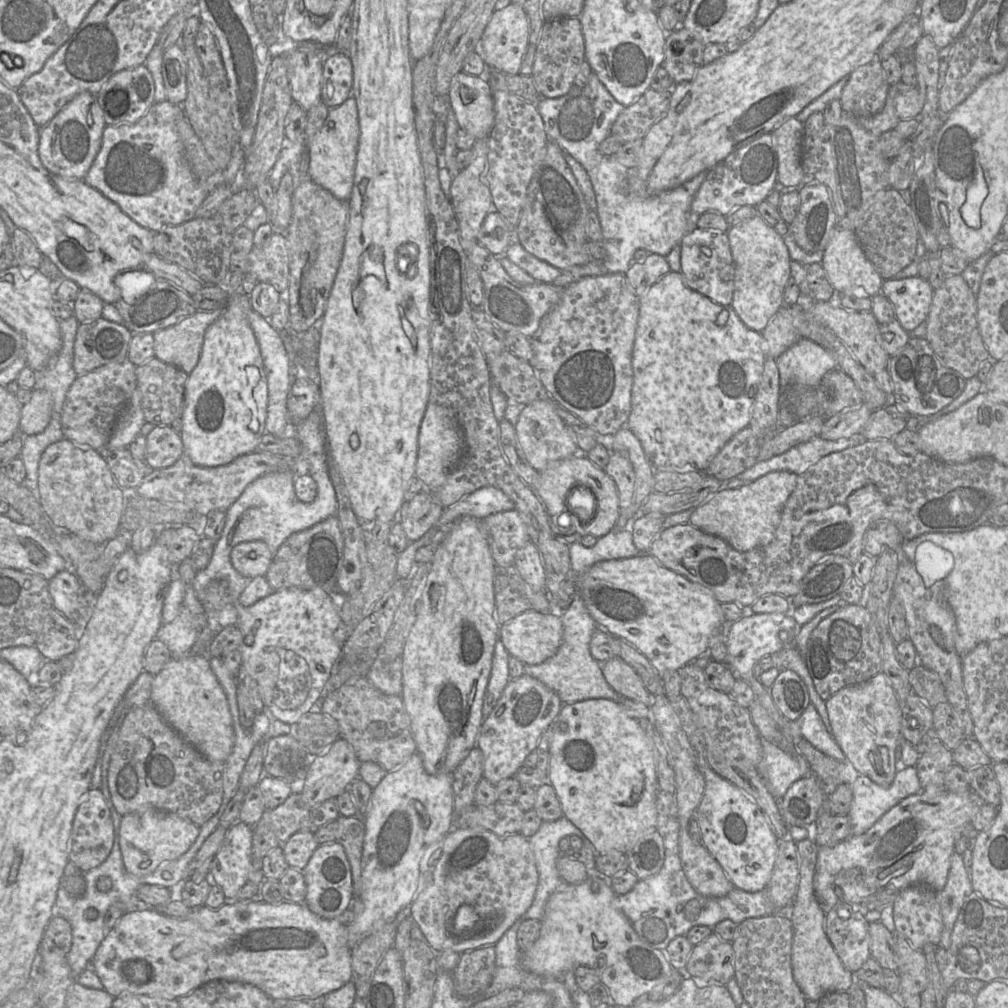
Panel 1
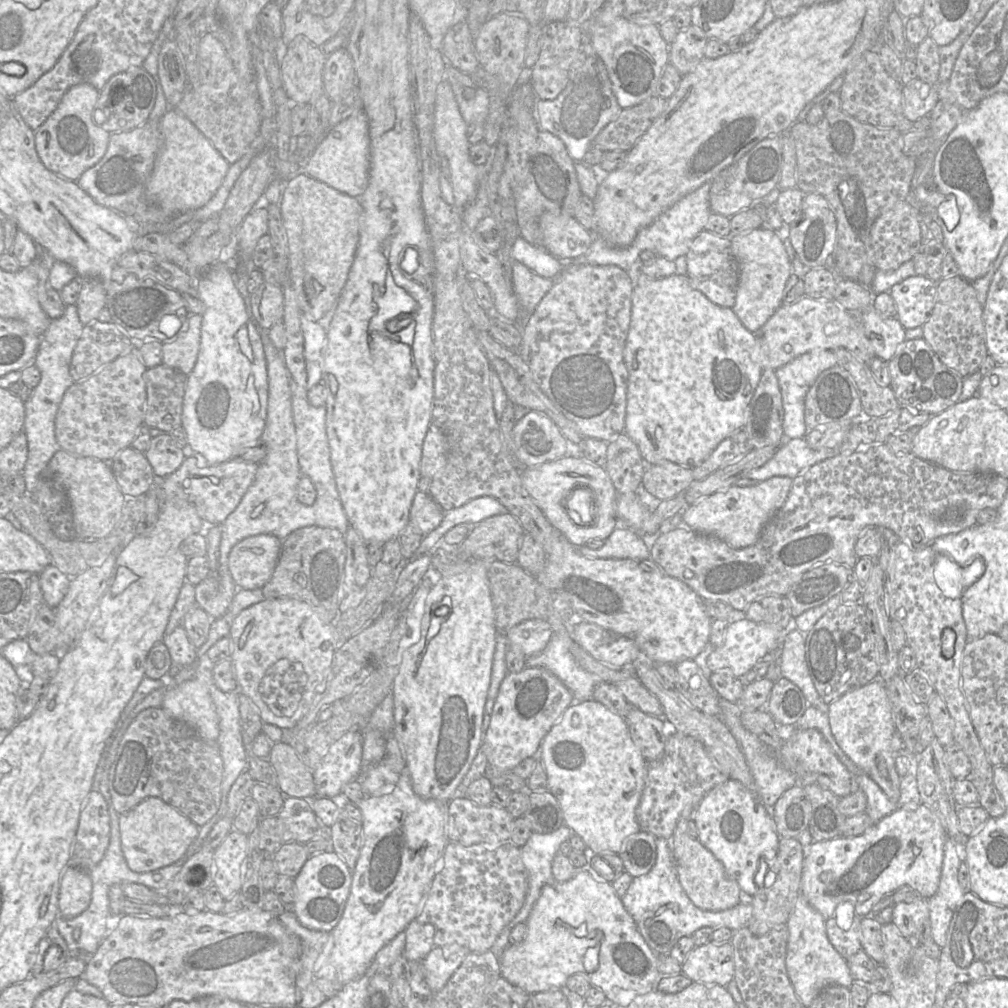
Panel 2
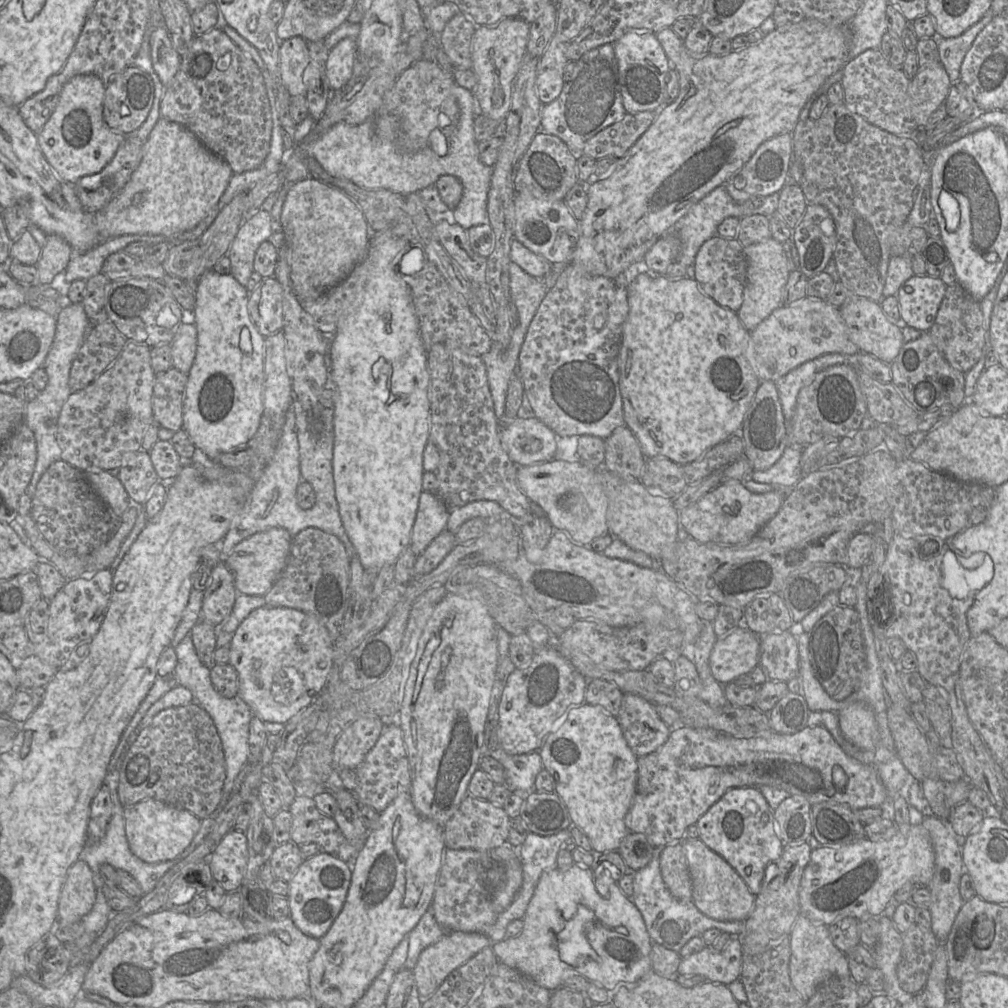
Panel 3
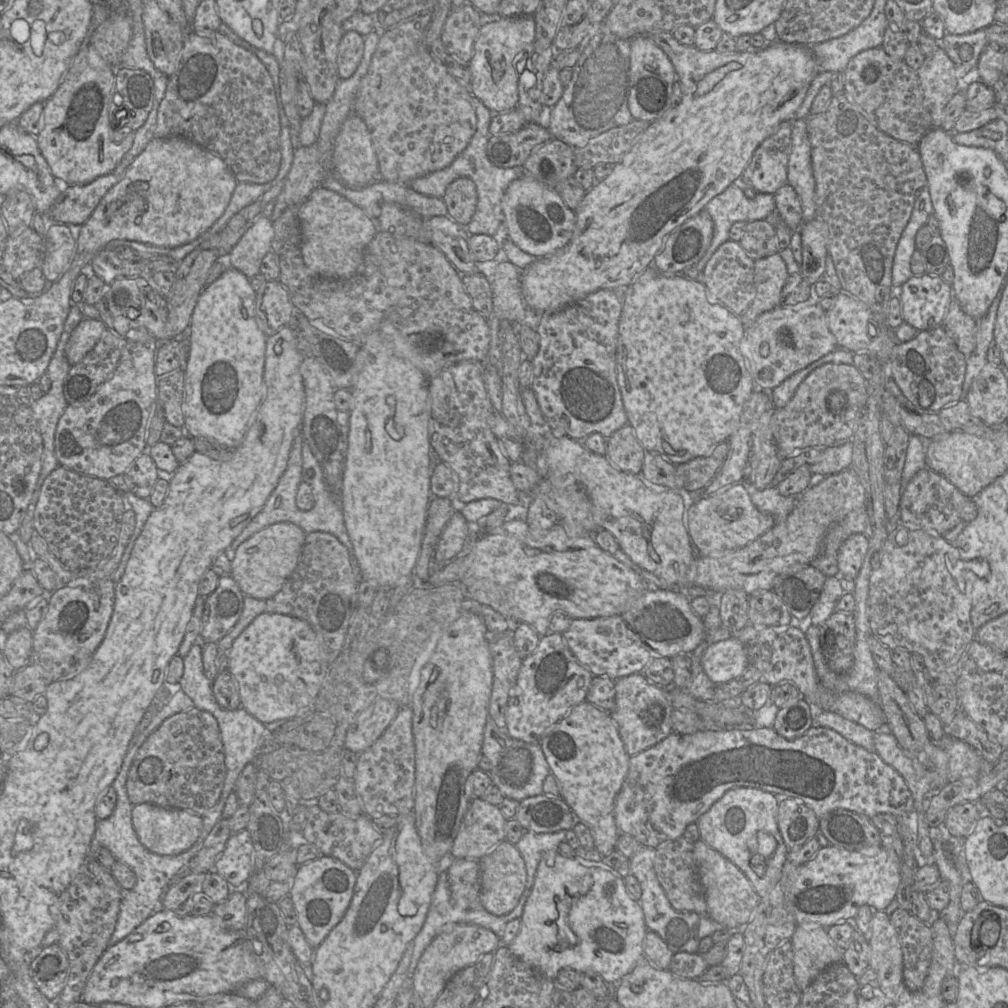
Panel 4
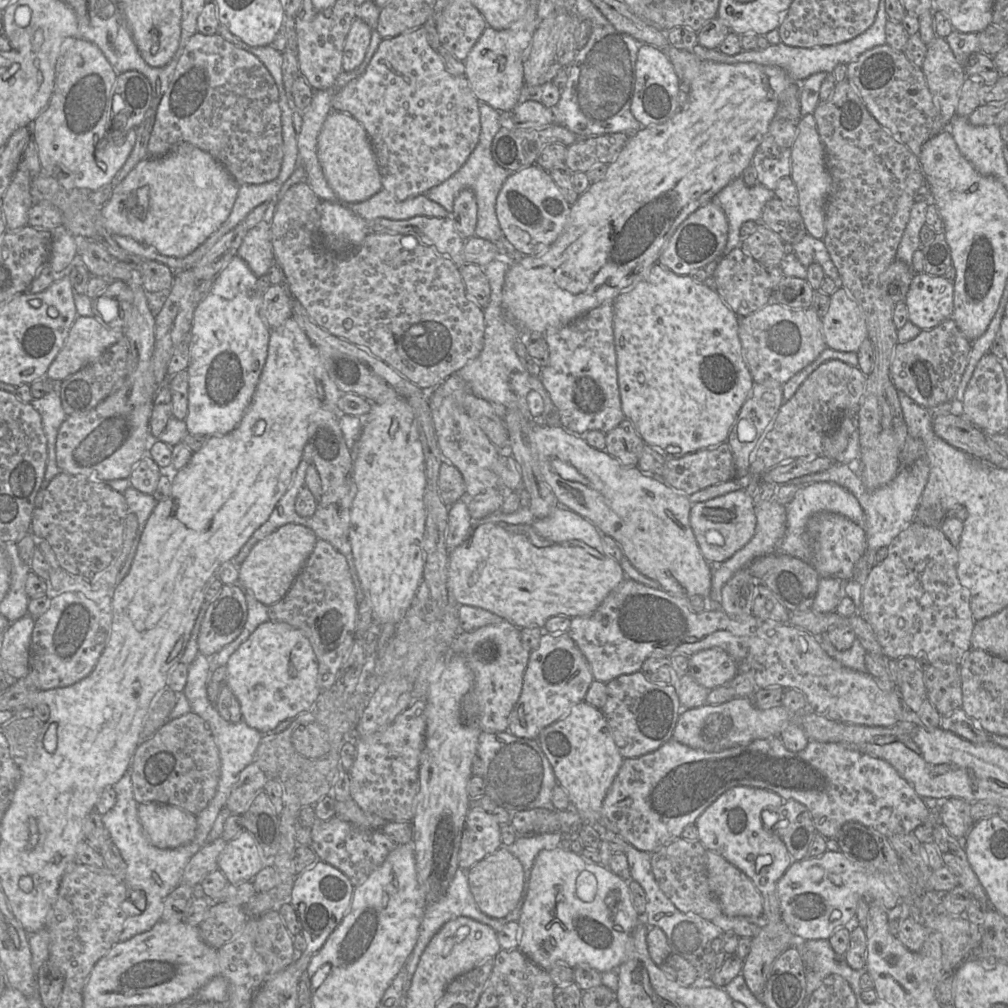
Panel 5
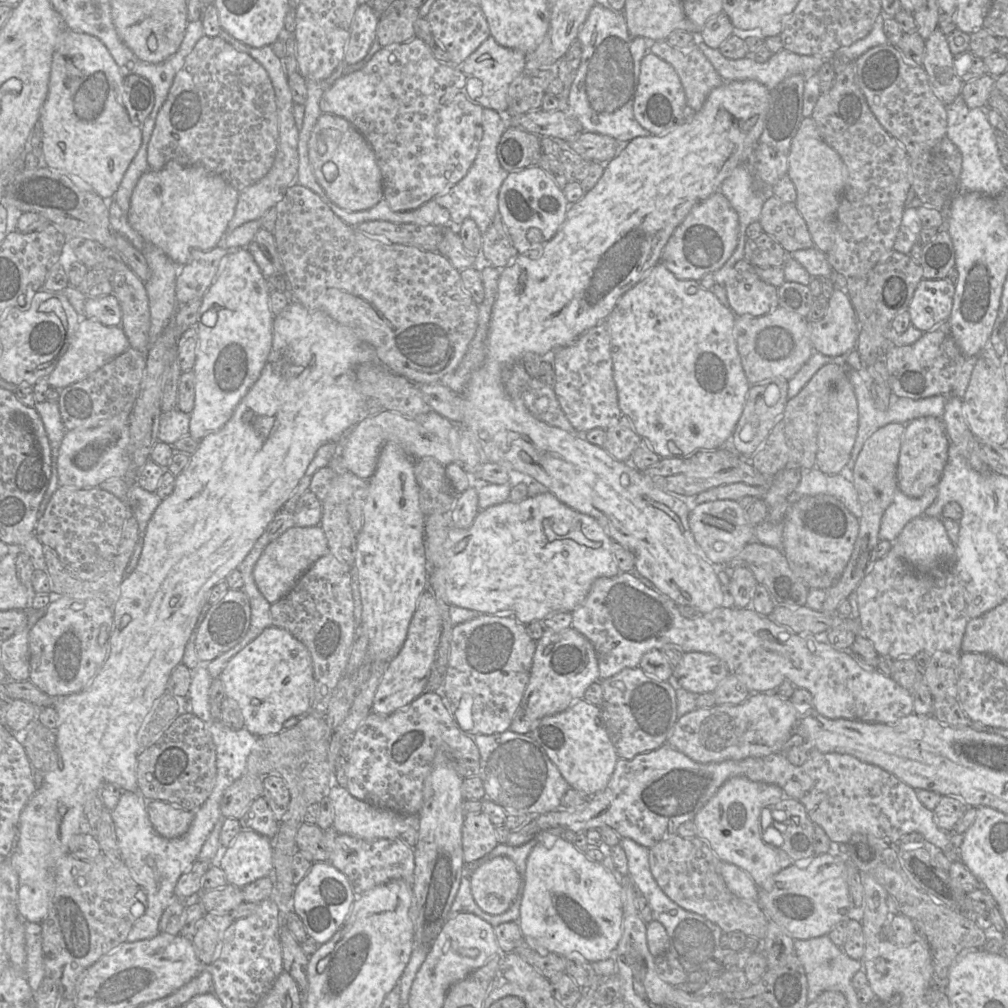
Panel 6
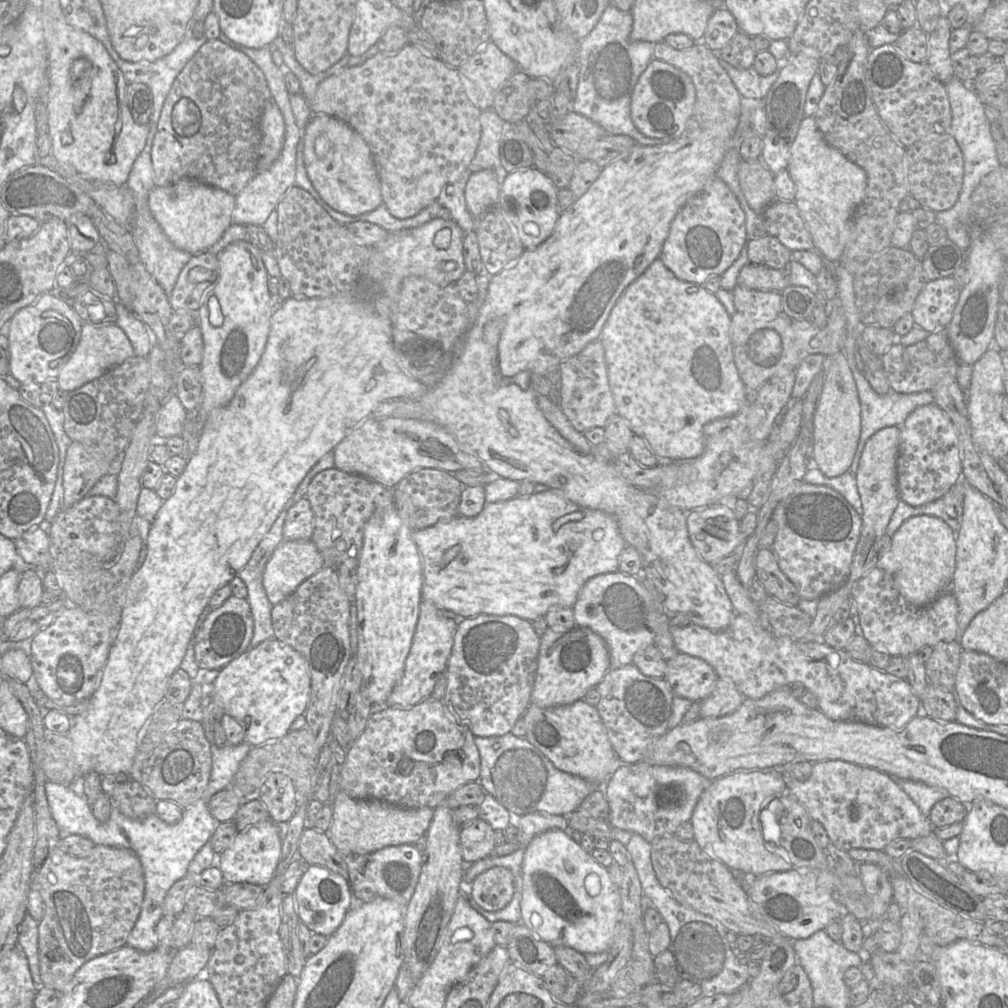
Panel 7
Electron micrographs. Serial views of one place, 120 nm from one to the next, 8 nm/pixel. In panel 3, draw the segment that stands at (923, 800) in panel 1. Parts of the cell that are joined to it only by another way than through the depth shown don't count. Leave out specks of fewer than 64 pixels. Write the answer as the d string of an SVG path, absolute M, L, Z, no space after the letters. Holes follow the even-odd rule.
M903 824L889 839L872 841L863 838L840 847L819 846L811 850L799 889L801 913L816 923L830 925L836 919L852 917L880 918L890 898L906 883L927 886L934 874L934 849L928 831L922 824Z

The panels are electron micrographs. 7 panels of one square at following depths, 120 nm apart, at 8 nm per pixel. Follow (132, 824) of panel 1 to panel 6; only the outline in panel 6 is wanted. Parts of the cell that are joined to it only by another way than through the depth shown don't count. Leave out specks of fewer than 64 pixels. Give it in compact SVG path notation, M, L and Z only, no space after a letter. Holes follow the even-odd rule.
M160 800L148 801L147 812L154 830L167 839L183 836L194 819L194 812Z

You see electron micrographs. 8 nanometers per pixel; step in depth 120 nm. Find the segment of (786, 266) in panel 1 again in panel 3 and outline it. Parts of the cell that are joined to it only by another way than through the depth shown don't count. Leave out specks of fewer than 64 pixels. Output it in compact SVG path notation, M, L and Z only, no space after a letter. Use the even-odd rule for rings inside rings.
M770 237L762 242L744 247L747 259L747 281L743 302L737 316L749 331L753 331L764 319L783 303L783 293L789 277L787 258L782 243Z

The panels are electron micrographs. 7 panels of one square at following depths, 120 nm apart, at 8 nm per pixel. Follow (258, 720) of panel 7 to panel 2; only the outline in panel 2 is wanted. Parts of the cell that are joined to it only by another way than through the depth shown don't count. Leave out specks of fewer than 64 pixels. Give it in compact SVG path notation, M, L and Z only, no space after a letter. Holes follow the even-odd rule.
M289 598L264 599L230 621L233 652L231 661L238 692L248 696L259 708L263 723L292 729L306 714L316 695L326 684L334 654L338 649L335 622L324 621L311 604Z

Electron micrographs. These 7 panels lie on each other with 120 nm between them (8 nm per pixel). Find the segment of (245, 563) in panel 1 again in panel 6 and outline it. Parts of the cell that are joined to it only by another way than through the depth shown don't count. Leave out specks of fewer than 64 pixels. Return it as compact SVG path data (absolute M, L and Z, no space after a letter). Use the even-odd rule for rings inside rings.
M319 525L291 527L264 549L253 570L255 583L265 599L273 604L288 594L302 574L328 552L325 534Z

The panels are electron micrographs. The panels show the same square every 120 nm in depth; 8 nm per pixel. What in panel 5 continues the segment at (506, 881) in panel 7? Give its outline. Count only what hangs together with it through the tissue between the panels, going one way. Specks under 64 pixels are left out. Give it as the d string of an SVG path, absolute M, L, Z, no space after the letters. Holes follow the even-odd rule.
M499 847L468 869L470 890L480 910L493 918L503 918L517 906L524 889L524 869L519 859Z

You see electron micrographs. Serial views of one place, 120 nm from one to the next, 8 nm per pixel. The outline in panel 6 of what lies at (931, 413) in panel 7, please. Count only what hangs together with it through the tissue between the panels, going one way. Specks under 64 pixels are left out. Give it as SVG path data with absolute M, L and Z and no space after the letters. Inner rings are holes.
M932 416L916 418L906 424L901 444L897 485L910 498L920 498L931 487L937 487L948 458L949 438L942 419Z

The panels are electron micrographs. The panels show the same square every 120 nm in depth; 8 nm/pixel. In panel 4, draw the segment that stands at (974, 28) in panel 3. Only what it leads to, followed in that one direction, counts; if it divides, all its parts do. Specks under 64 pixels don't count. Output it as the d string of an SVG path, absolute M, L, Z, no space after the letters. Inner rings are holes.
M986 29L961 35L946 33L938 42L955 65L959 91L964 91L970 83L962 83L963 77L972 69L977 69L979 56L988 44Z

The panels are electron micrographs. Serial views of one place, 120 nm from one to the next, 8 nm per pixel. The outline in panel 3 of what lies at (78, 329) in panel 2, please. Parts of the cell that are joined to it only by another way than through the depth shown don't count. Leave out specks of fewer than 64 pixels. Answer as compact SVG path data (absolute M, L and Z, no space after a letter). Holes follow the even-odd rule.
M64 301L64 306L56 316L56 328L52 344L41 366L48 376L47 384L34 400L26 402L25 405L25 423L34 434L37 451L33 475L26 489L30 498L34 496L37 483L43 473L53 462L61 459L61 449L56 440L58 419L63 405L72 393L69 387L72 362L91 326L92 324L81 303Z

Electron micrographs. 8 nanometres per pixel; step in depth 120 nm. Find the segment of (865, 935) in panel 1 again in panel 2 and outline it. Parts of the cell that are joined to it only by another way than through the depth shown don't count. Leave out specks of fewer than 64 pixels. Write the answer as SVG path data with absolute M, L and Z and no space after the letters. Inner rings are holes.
M855 913L852 926L847 930L843 930L837 925L836 916L826 920L828 939L845 960L862 949L860 941L860 922L862 918Z

